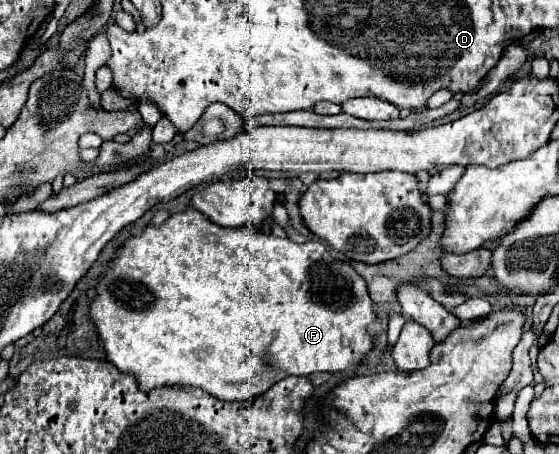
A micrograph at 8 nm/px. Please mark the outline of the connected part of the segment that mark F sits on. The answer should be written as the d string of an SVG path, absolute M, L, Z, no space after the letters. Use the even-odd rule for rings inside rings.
M188 209L182 213L170 215L170 219L158 227L144 227L144 231L136 237L130 237L120 255L112 261L104 279L98 287L98 299L90 305L90 317L98 325L100 337L104 341L104 349L108 359L124 373L130 373L140 391L150 391L164 385L190 385L200 387L212 397L220 401L246 401L266 393L274 383L288 375L312 375L312 373L340 373L352 369L362 363L362 359L372 351L374 339L368 333L368 325L376 321L374 303L368 293L368 285L362 275L348 261L340 261L334 257L322 257L322 243L308 241L304 245L296 245L290 239L280 239L274 235L266 235L256 231L254 227L220 227L206 219L200 211Z

